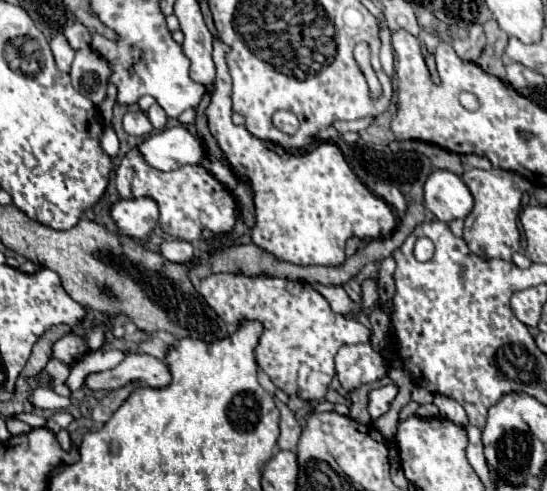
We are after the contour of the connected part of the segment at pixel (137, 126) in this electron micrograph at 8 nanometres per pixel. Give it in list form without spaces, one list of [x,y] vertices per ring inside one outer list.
[[[129,110],[123,118],[123,128],[127,134],[133,134],[133,136],[147,136],[153,132],[149,118],[141,110]]]

